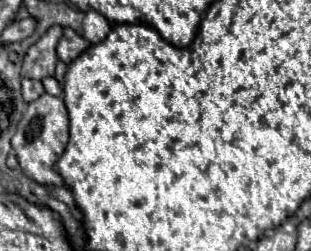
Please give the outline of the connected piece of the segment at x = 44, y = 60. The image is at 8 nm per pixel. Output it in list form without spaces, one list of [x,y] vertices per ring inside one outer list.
[[[53,25],[35,45],[29,47],[29,51],[25,53],[25,59],[23,59],[21,77],[41,81],[45,77],[55,75],[55,63],[57,63],[55,45],[61,37],[61,31],[63,31],[63,27]]]

